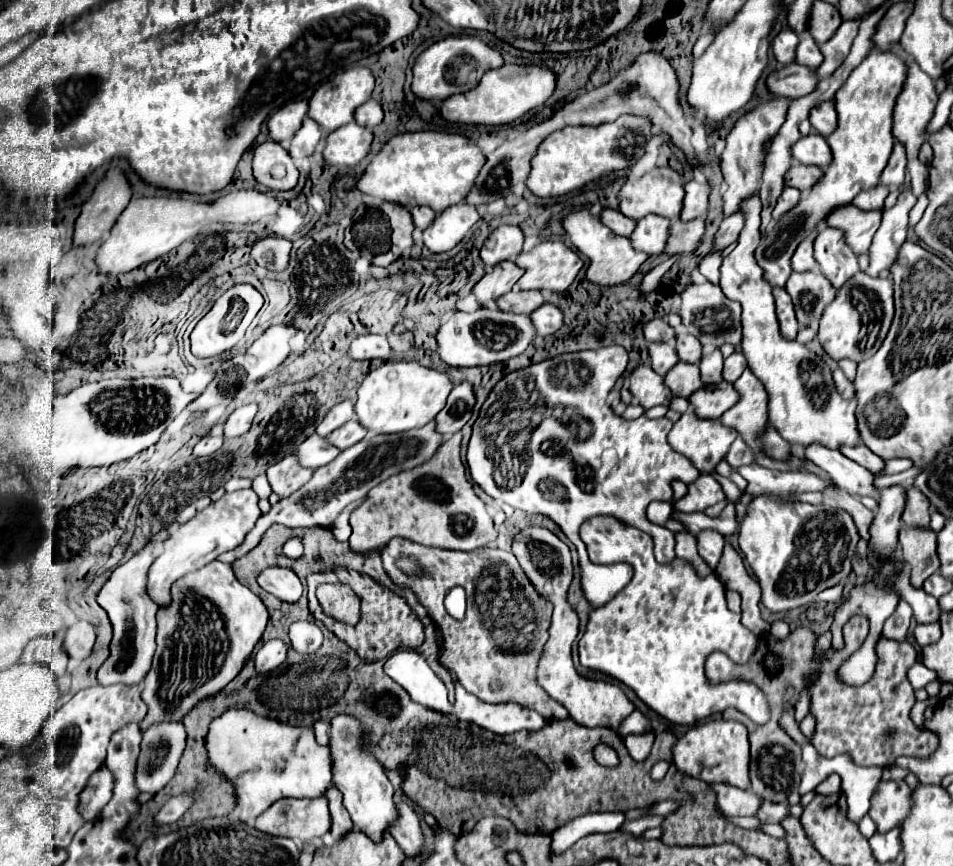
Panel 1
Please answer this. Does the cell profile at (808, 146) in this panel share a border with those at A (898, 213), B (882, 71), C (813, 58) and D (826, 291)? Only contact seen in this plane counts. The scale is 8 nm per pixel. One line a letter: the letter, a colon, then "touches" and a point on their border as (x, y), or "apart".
A: apart
B: touches (830, 153)
C: apart
D: apart

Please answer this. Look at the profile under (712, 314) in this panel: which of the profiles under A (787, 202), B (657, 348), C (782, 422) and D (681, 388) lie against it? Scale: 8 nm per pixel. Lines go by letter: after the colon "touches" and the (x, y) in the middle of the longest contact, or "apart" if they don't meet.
A: apart
B: apart
C: touches (741, 311)
D: apart

